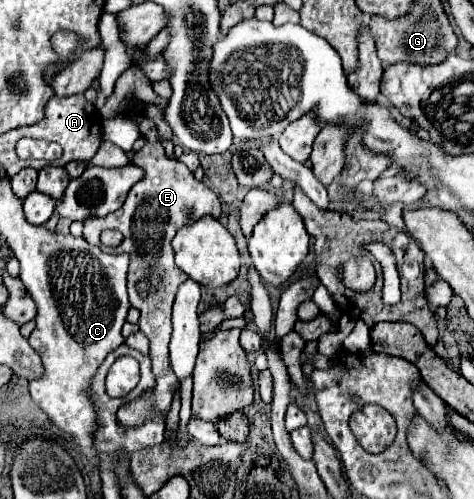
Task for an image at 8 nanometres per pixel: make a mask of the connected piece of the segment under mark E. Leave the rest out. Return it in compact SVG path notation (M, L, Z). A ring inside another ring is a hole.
M134 101L132 109L126 115L132 121L138 121L140 133L146 139L144 147L134 157L130 157L134 165L144 169L144 177L128 191L128 197L118 211L108 213L106 217L88 217L84 221L84 239L90 245L100 247L104 253L124 253L126 251L132 257L130 269L128 269L128 295L130 295L130 305L140 311L140 321L138 321L140 331L150 339L148 355L152 359L152 373L156 379L156 385L150 391L130 401L118 411L118 425L122 425L124 429L134 429L134 427L144 425L146 419L154 415L162 415L166 419L170 411L170 403L172 403L172 393L178 385L178 377L174 375L170 367L170 359L168 359L168 341L170 341L170 331L172 331L170 313L172 313L176 289L180 283L188 279L188 275L176 267L170 241L180 227L200 219L202 215L220 217L220 199L214 191L210 191L200 181L196 181L184 163L170 161L164 155L162 143L172 141L172 133L166 121L162 121L162 109L158 109L152 103ZM104 229L118 229L124 235L124 241L118 247L104 247L100 243L100 233ZM142 277L154 283L154 293L148 299L140 299L134 289L136 281Z

